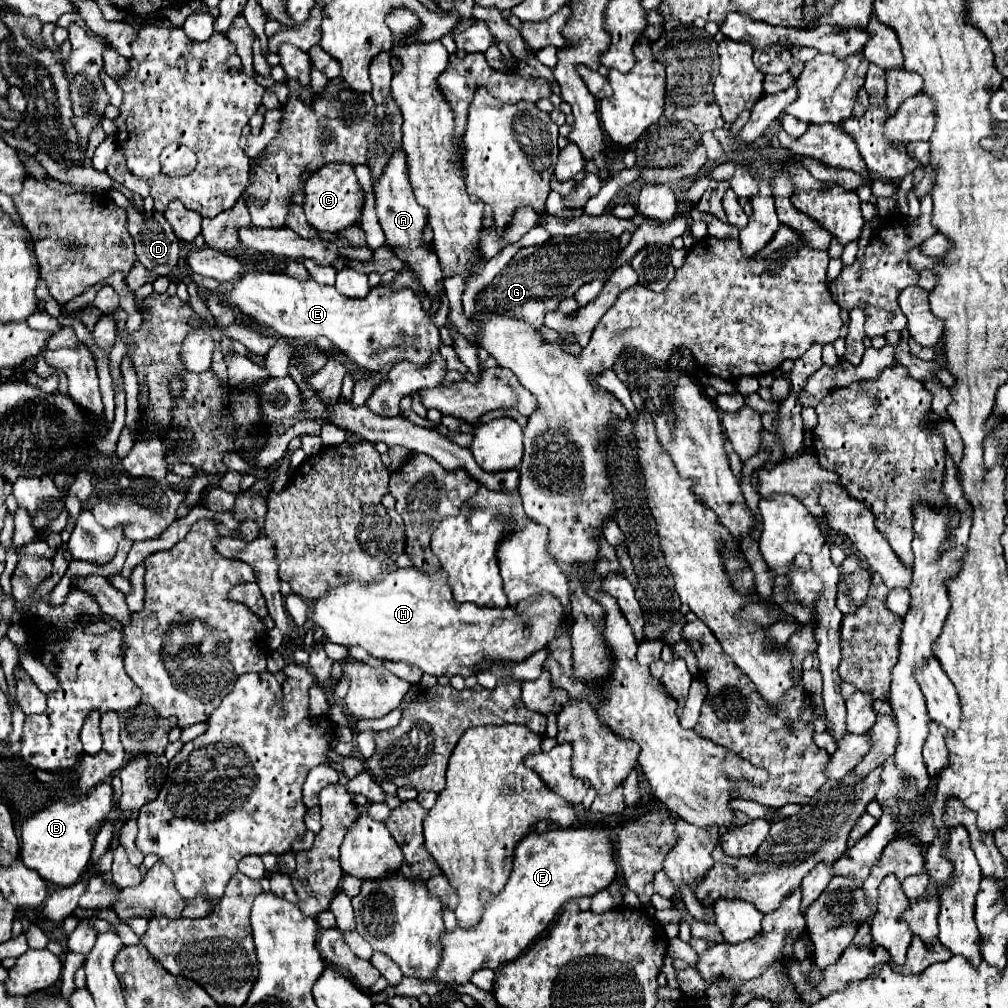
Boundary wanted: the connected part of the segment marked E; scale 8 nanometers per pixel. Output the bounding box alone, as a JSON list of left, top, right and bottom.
[225,274,441,372]

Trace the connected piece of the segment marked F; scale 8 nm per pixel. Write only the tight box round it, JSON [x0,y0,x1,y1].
[433,826,617,984]

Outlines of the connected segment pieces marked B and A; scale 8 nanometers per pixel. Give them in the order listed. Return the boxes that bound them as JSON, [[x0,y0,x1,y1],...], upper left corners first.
[[21,782,113,886],[375,150,443,300]]

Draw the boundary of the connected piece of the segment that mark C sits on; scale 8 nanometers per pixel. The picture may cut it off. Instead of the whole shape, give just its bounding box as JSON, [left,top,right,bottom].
[303,162,363,234]

